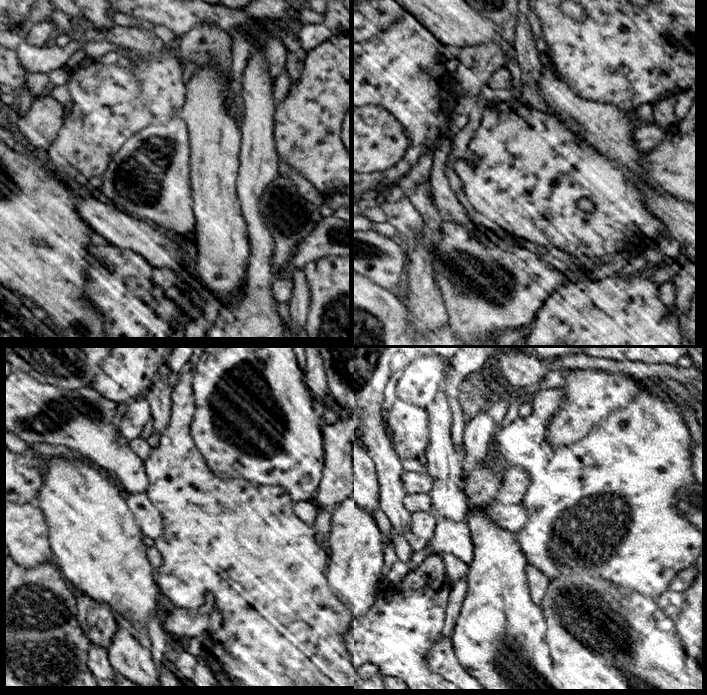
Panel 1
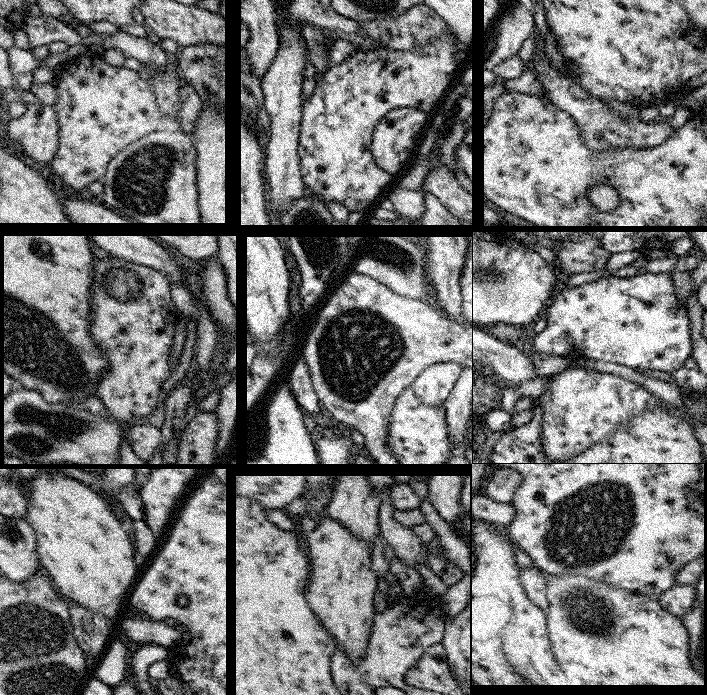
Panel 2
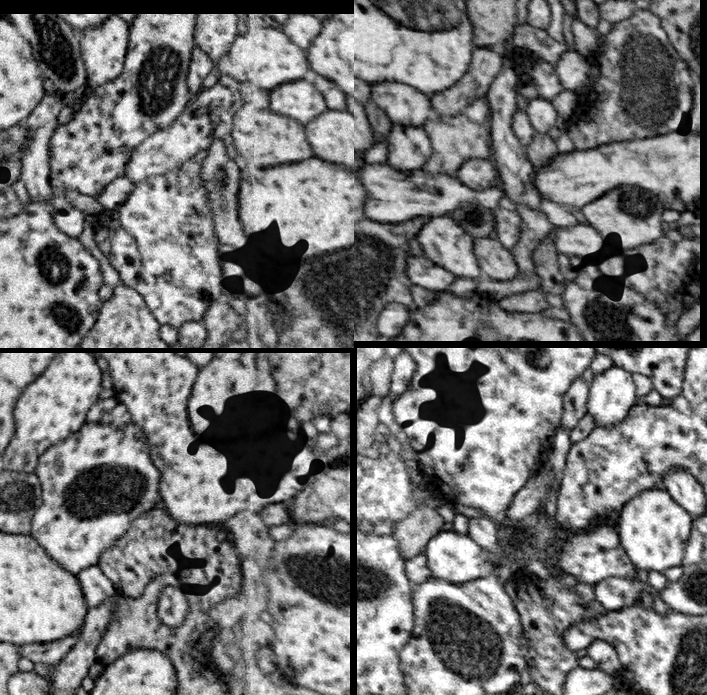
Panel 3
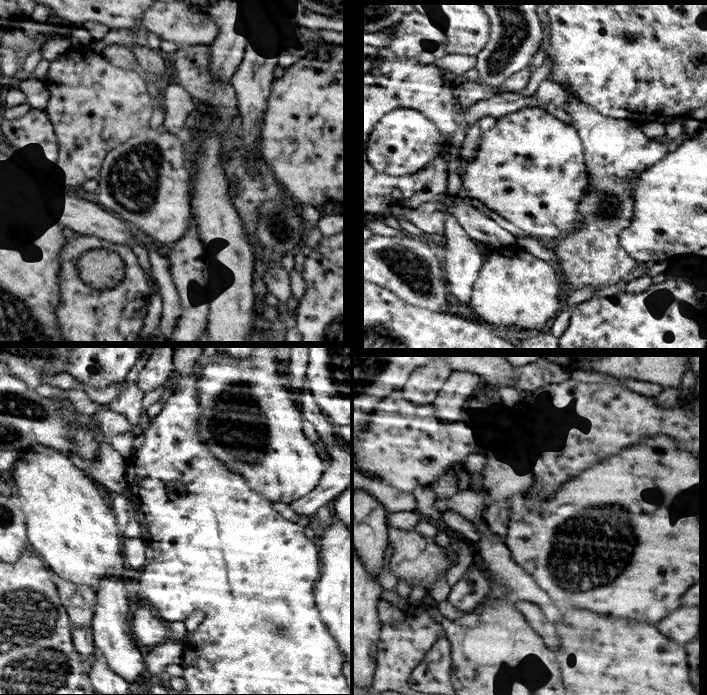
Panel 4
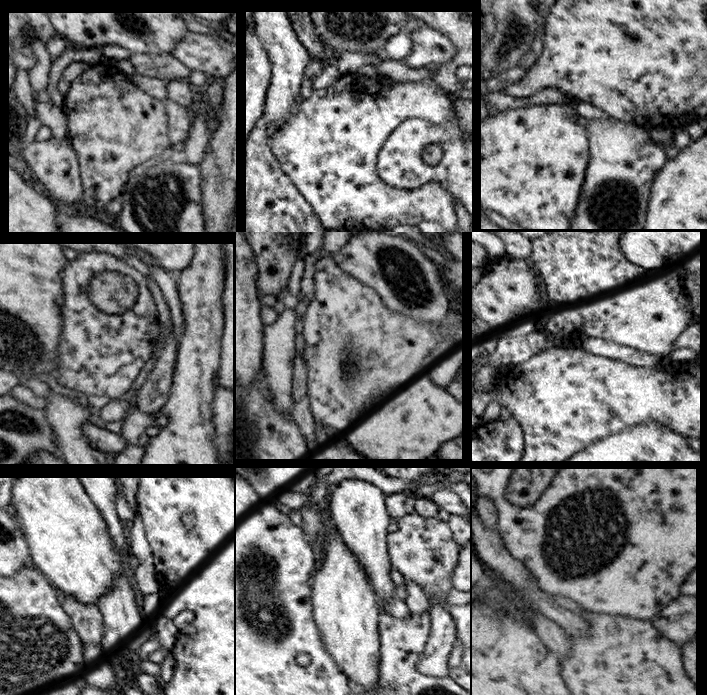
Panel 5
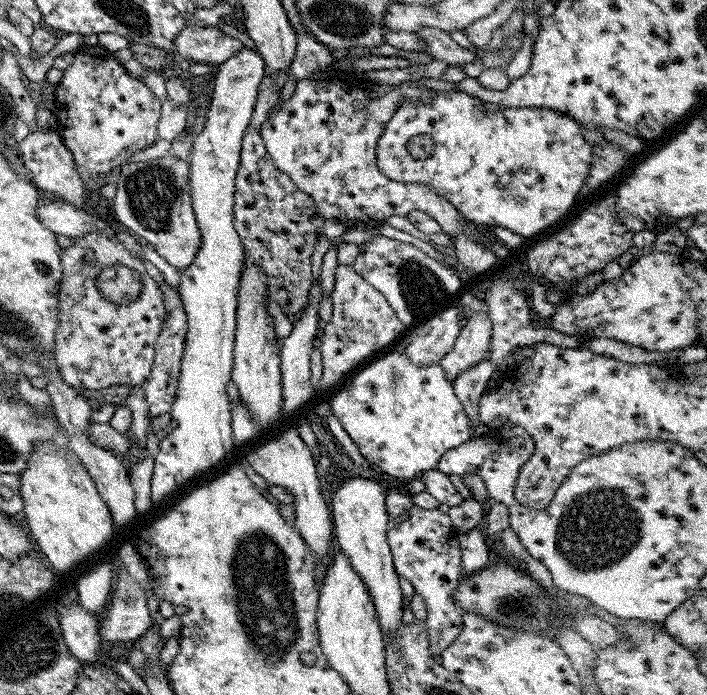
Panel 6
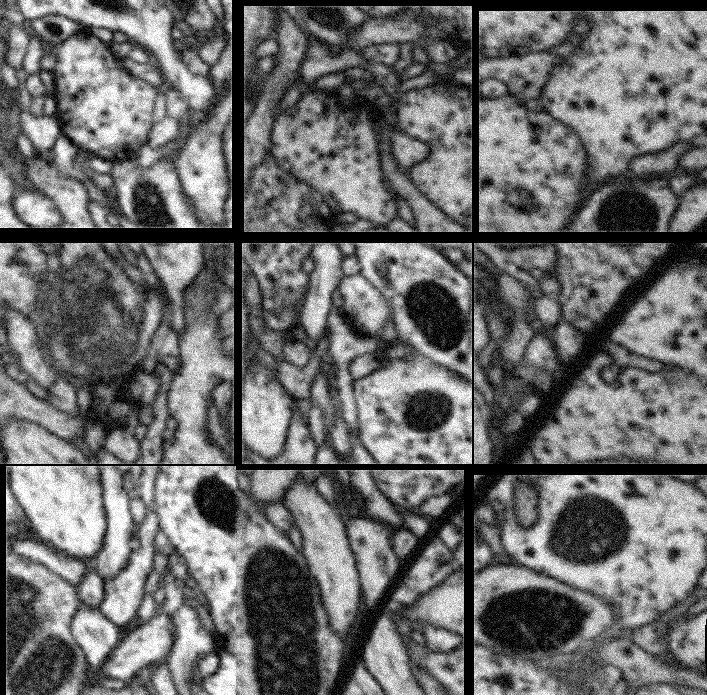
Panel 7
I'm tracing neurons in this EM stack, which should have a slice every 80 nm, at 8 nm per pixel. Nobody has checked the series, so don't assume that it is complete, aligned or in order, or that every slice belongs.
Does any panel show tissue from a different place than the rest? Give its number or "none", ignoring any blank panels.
3

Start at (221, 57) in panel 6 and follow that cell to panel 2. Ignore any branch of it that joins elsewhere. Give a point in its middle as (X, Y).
(186, 25)

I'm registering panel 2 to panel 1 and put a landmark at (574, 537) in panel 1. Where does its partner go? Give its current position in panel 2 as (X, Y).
(572, 529)

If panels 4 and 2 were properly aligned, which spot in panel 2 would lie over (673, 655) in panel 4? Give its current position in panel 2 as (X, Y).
(675, 633)

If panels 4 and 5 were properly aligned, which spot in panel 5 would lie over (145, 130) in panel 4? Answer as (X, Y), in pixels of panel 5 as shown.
(168, 154)

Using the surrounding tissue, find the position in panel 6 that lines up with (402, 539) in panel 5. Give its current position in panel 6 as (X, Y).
(402, 535)

